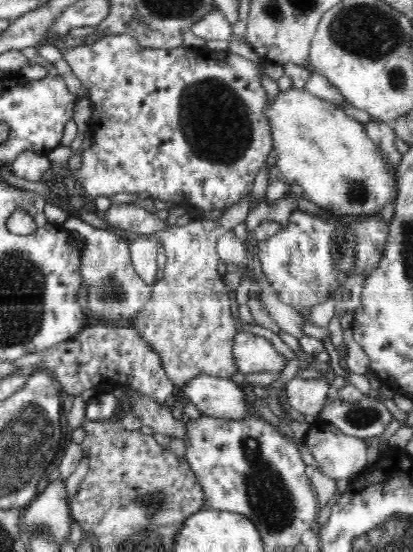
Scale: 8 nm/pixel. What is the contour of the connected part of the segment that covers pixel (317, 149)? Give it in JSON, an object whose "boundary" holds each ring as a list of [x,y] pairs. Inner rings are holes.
{"boundary":[[[291,87],[287,92],[280,92],[277,94],[277,98],[273,102],[267,102],[267,108],[265,108],[265,119],[271,127],[273,148],[277,151],[277,161],[276,167],[278,168],[279,177],[283,177],[285,183],[287,184],[289,191],[286,193],[285,198],[291,199],[293,201],[311,201],[316,205],[323,207],[324,209],[330,210],[336,215],[360,215],[365,214],[366,216],[377,216],[380,214],[380,210],[385,207],[388,202],[395,202],[396,199],[392,200],[392,197],[397,194],[397,176],[396,172],[388,172],[386,166],[384,165],[384,158],[382,157],[381,150],[377,148],[375,142],[369,137],[366,132],[366,126],[356,121],[352,116],[348,116],[341,107],[333,105],[331,102],[326,102],[313,94],[310,94],[304,88],[294,88]]]}

